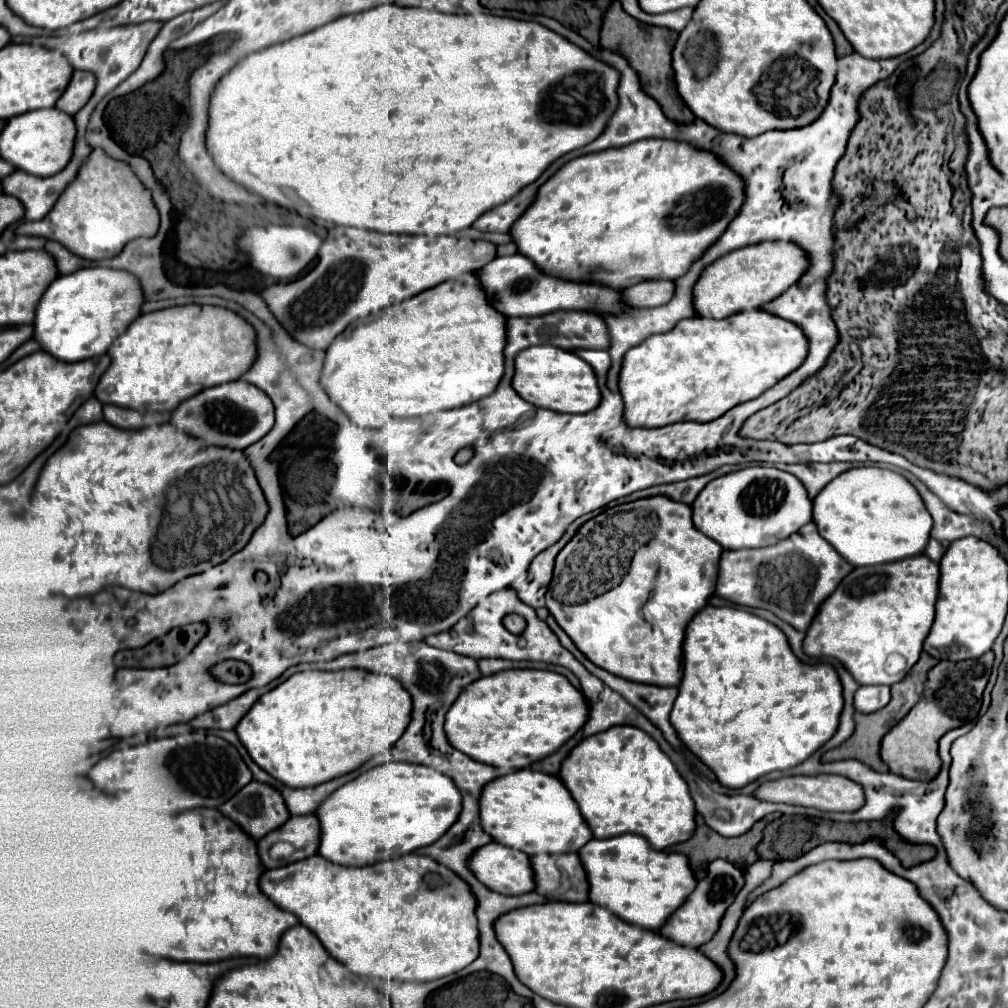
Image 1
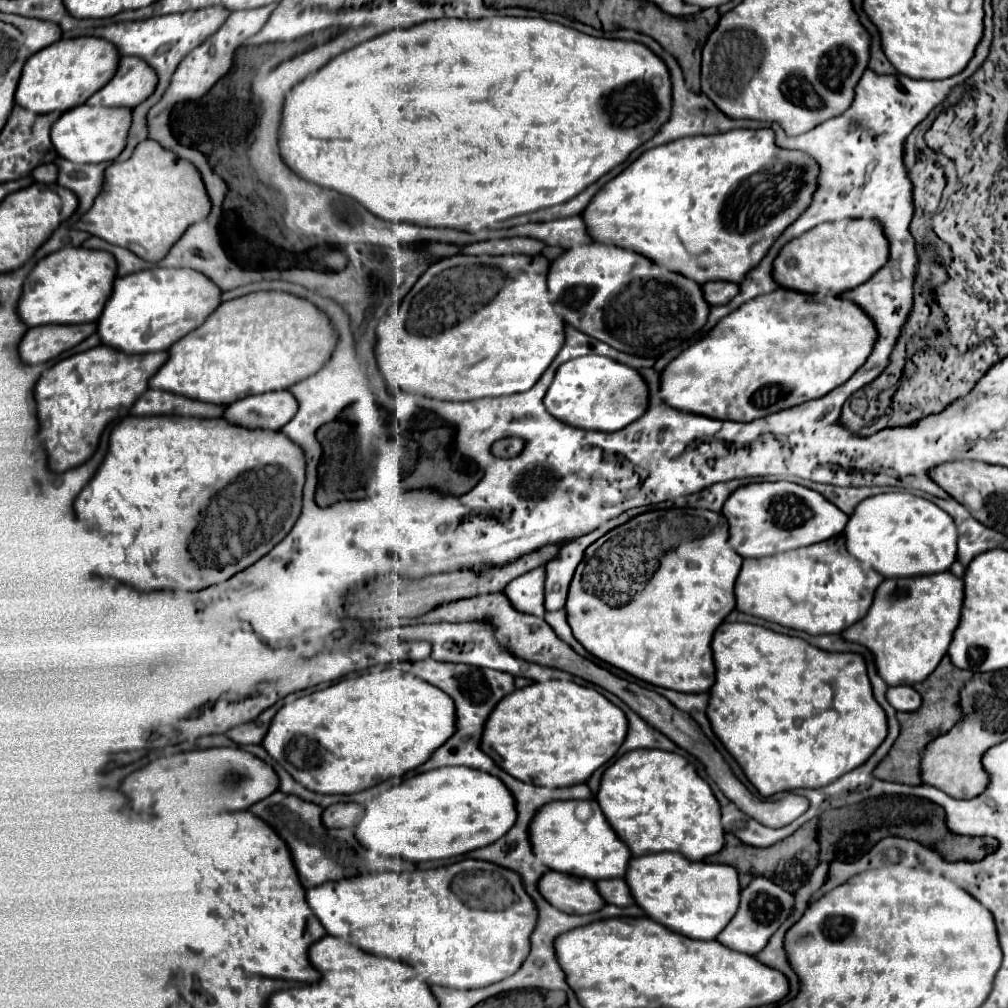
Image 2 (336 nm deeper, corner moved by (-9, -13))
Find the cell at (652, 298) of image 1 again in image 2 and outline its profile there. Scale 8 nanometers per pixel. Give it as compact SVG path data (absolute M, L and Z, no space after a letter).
M709 281L703 285L703 293L709 305L725 305L739 293L739 285L731 281Z

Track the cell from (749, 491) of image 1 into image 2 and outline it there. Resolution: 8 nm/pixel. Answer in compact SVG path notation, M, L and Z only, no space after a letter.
M789 481L751 483L739 487L723 505L729 521L729 545L741 557L765 557L821 543L841 535L849 517L821 493Z

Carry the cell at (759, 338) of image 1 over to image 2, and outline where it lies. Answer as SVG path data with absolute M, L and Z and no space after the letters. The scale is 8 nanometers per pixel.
M777 289L765 297L741 305L723 317L703 339L685 349L661 371L661 391L677 409L713 419L753 421L809 399L817 399L843 385L871 355L877 343L875 321L853 301L831 293L805 295L793 289Z

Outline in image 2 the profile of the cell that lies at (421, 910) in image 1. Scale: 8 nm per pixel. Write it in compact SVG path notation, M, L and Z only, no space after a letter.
M477 859L425 871L385 871L325 883L307 891L307 903L329 935L347 939L377 957L395 957L415 967L429 985L453 989L479 989L517 973L529 957L529 937L537 925L537 905L527 895L519 873Z

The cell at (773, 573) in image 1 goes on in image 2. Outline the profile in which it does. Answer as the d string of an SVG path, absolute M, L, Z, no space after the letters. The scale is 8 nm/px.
M837 535L811 547L795 551L745 559L735 583L737 609L809 635L843 633L869 611L875 589L883 575L861 565L845 547L845 537Z

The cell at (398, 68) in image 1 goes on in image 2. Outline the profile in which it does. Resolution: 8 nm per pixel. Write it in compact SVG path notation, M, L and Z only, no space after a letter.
M485 17L437 19L409 29L393 29L373 37L329 61L323 69L293 87L281 121L279 151L287 165L303 179L353 197L373 215L393 223L451 227L477 233L515 215L567 203L599 177L621 165L639 145L649 141L669 121L673 107L671 77L665 61L637 41L591 37L541 17Z

